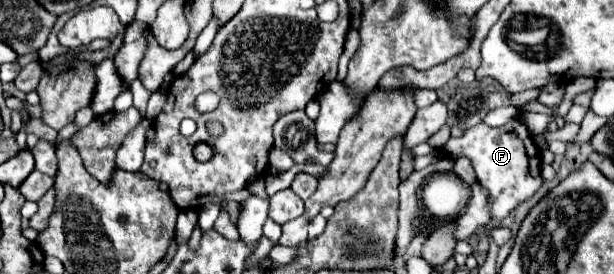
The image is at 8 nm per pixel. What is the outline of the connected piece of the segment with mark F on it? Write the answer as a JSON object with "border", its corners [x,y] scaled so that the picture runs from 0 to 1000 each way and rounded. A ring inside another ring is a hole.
{"border":[[[780,449],[761,471],[754,500],[744,500],[744,507],[735,500],[728,529],[718,544],[731,558],[731,573],[757,566],[767,580],[777,661],[783,668],[783,682],[803,704],[803,726],[796,726],[796,785],[803,807],[822,799],[842,748],[865,726],[884,675],[881,573],[855,449],[852,449],[852,471],[845,478],[829,456],[803,471],[803,464],[793,464],[790,449]]]}

